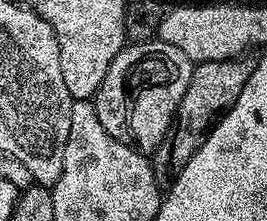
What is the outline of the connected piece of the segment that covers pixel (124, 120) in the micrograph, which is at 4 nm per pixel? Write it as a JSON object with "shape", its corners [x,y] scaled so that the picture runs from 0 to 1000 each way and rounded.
{"shape":[[[573,181],[468,204],[464,222],[442,235],[442,253],[427,253],[412,308],[397,308],[397,362],[382,362],[352,448],[367,543],[382,543],[382,579],[397,579],[397,597],[412,597],[412,615],[427,615],[446,643],[491,647],[494,620],[509,620],[506,656],[528,683],[584,679],[614,629],[614,602],[644,575],[659,498],[682,471],[682,434],[697,434],[723,294],[697,235],[652,217],[652,199]]]}

